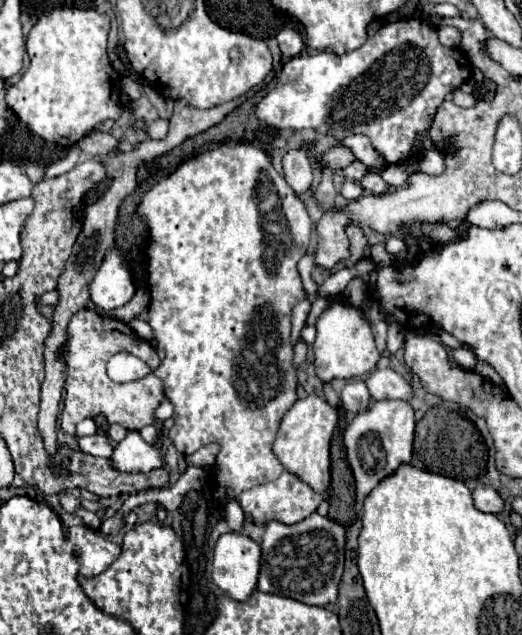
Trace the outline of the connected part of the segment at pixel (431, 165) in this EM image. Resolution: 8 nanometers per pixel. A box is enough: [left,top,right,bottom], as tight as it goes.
[418,152,444,176]

